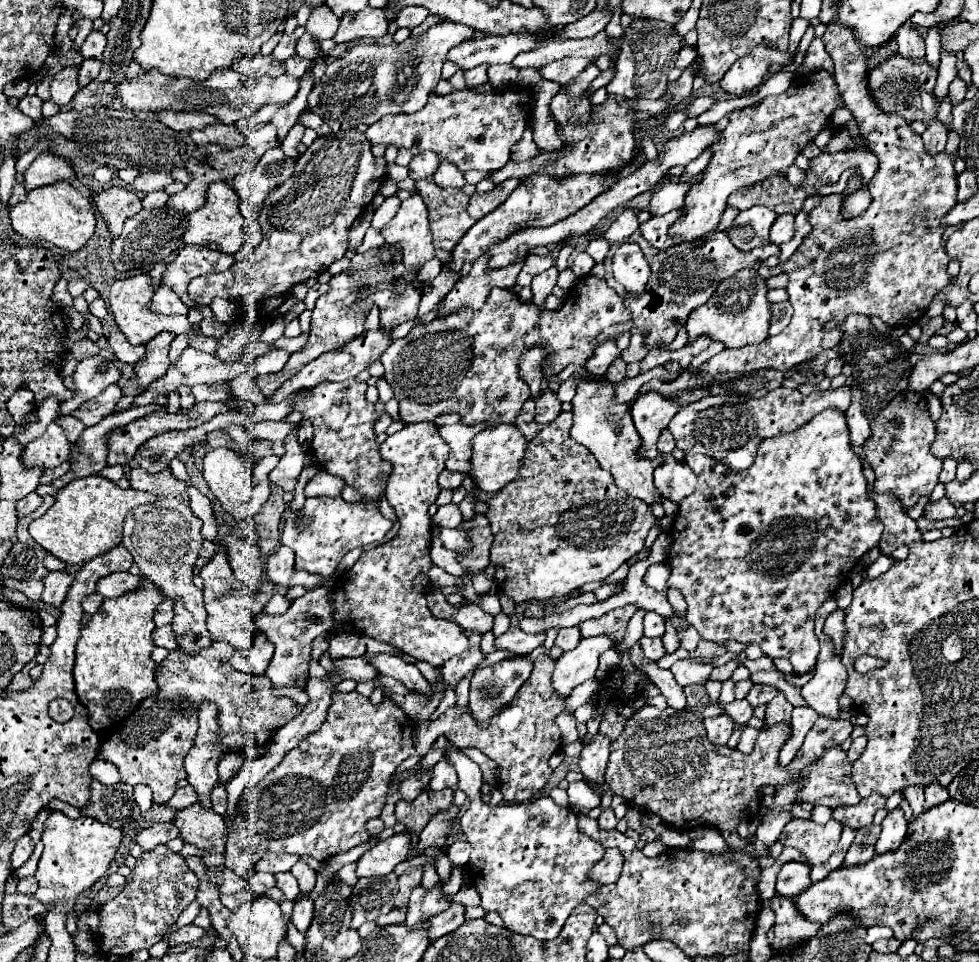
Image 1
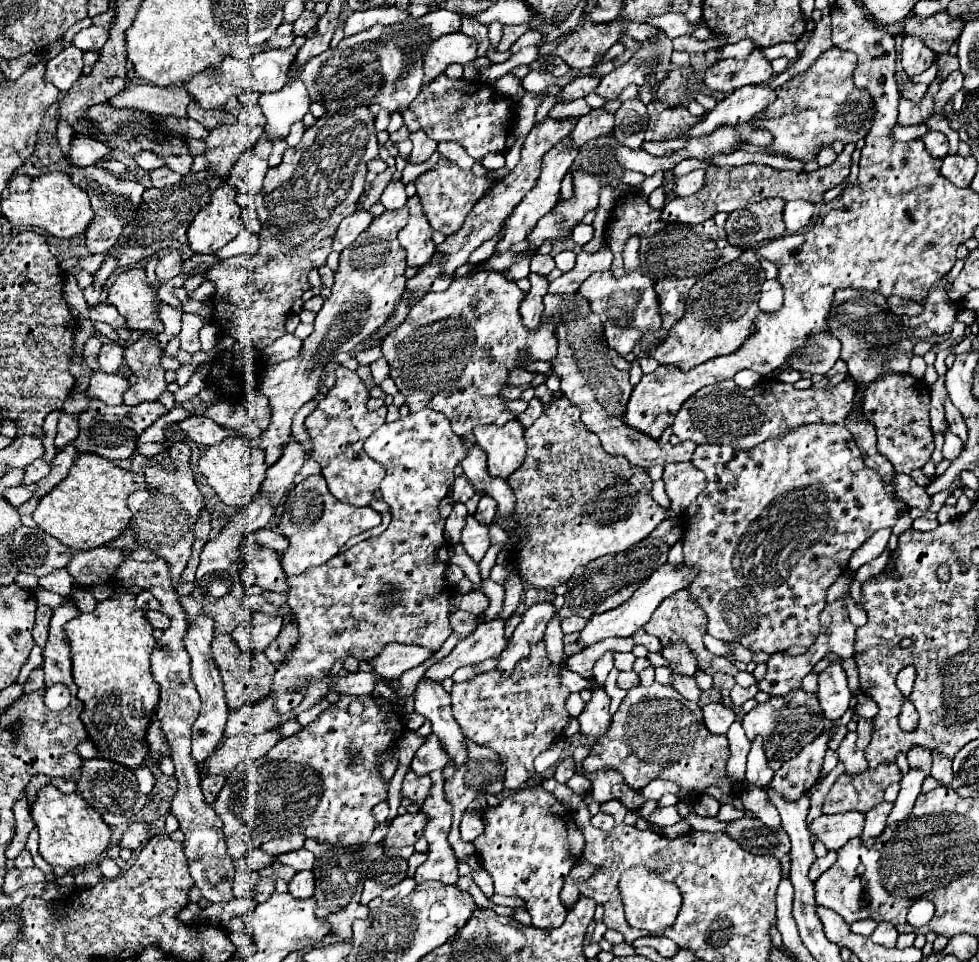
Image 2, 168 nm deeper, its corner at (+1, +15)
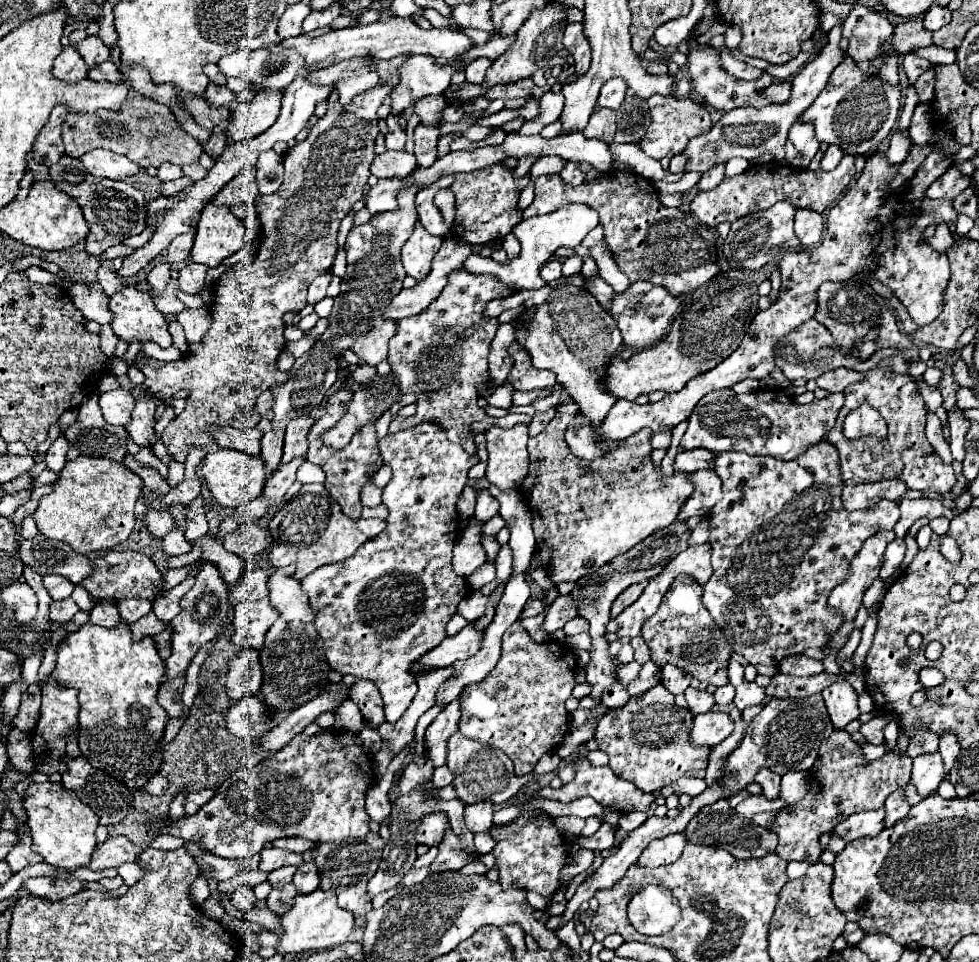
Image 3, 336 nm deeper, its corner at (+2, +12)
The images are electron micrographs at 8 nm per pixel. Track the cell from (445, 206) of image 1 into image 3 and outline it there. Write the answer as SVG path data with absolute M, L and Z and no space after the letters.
M491 165L473 173L457 173L449 189L455 195L455 227L461 227L459 239L469 241L473 245L483 245L489 243L489 239L493 237L503 239L505 235L509 235L511 227L521 221L521 213L517 211L517 199L527 183L529 175L515 179L511 171L503 169L501 165Z

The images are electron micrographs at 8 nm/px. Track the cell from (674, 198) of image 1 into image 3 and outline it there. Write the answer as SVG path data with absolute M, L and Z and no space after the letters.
M715 165L709 171L701 173L701 179L697 183L697 189L699 191L709 191L709 189L717 187L721 183L721 179L723 179L723 165Z

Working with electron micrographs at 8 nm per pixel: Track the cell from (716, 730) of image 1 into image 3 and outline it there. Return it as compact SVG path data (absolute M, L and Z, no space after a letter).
M709 711L703 715L695 715L691 729L691 743L695 745L719 745L733 731L733 721L727 713Z

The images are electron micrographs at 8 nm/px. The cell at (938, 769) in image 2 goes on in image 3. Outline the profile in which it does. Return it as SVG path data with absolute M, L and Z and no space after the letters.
M943 733L941 735L941 741L939 741L939 753L943 757L943 763L945 763L945 773L953 767L957 755L959 755L959 745L957 745L957 739L953 733Z

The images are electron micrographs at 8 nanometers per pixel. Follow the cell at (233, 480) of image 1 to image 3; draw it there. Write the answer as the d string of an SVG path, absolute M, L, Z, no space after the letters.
M219 449L215 453L207 453L201 463L201 471L211 495L223 507L239 507L251 499L257 499L265 485L263 461L257 457L249 457L237 449Z

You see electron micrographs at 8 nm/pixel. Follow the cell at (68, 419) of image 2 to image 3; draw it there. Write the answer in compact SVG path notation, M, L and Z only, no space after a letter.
M59 435L57 441L55 441L55 443L49 447L49 451L47 451L47 457L45 457L45 459L47 459L47 469L59 473L59 471L65 467L67 449L69 449L69 441L67 441L63 435Z

